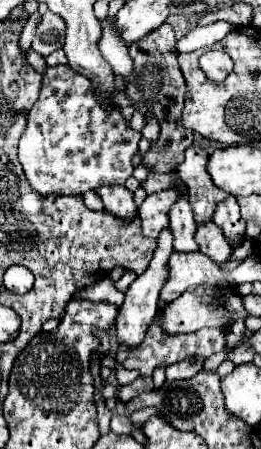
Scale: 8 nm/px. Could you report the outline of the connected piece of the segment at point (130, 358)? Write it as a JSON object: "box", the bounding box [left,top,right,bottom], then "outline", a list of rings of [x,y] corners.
{"box":[117,321,225,375],"outline":[[[153,321],[153,325],[147,329],[147,335],[145,335],[143,343],[139,345],[139,349],[133,349],[133,351],[119,349],[117,351],[117,363],[121,363],[125,369],[137,369],[141,375],[151,375],[153,369],[159,365],[169,367],[189,355],[209,357],[209,355],[219,353],[221,349],[225,349],[225,333],[219,329],[201,329],[195,333],[183,333],[183,335],[171,337],[171,335],[163,333],[163,329],[159,329],[159,325],[155,325],[155,321]]]}

